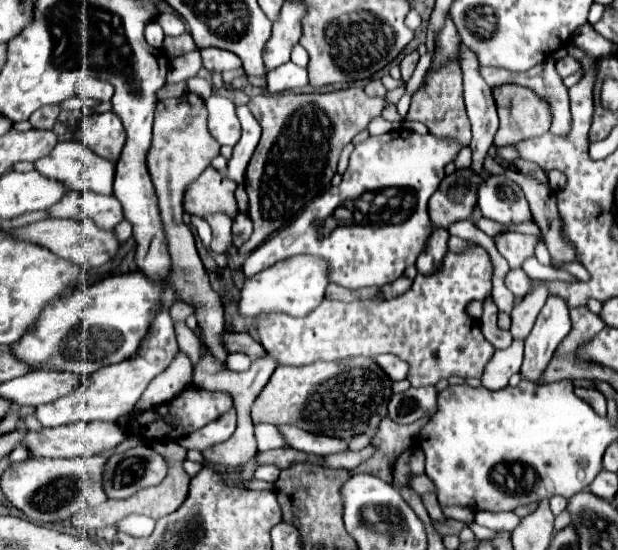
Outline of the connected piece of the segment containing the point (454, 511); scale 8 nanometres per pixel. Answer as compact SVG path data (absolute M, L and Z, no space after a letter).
M441 505L443 509L443 515L449 517L449 519L457 519L457 521L463 521L463 523L471 523L475 519L473 511L471 509L465 509L465 507L459 507L459 505Z

